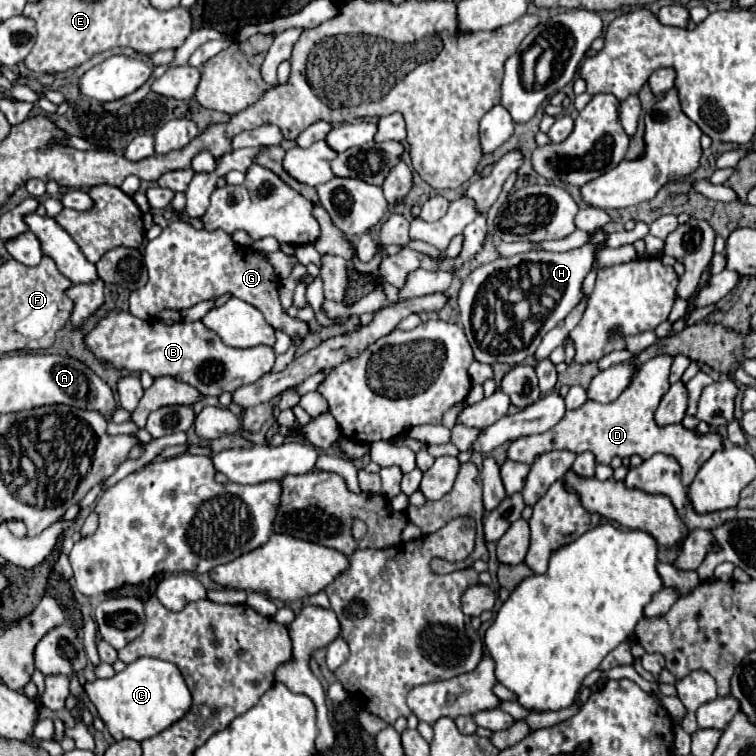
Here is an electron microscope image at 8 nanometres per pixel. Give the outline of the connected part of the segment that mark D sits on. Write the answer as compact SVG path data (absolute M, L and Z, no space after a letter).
M662 354L646 364L640 366L640 370L634 372L630 380L630 388L626 388L618 400L610 404L600 404L588 400L578 410L566 410L564 418L552 426L550 430L542 434L522 436L514 440L508 448L508 458L524 464L532 464L540 454L552 452L552 450L568 450L574 454L580 452L592 452L596 456L596 464L610 464L614 456L626 458L632 454L638 454L642 458L650 458L654 452L662 452L666 456L674 456L682 466L682 484L688 488L694 476L698 474L700 466L716 452L724 448L722 436L718 432L706 432L696 434L696 430L688 430L682 424L672 426L660 426L654 420L654 410L658 408L660 398L668 392L668 374L670 374L672 356Z

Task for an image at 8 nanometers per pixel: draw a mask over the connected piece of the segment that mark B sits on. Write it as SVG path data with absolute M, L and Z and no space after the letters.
M110 310L104 318L100 318L96 328L84 336L84 344L96 360L118 370L126 368L130 372L148 372L152 378L172 376L178 382L198 388L206 396L220 396L226 390L252 384L274 366L272 348L256 346L240 350L224 346L220 336L208 330L200 320L164 324L158 320L142 320L122 310Z

